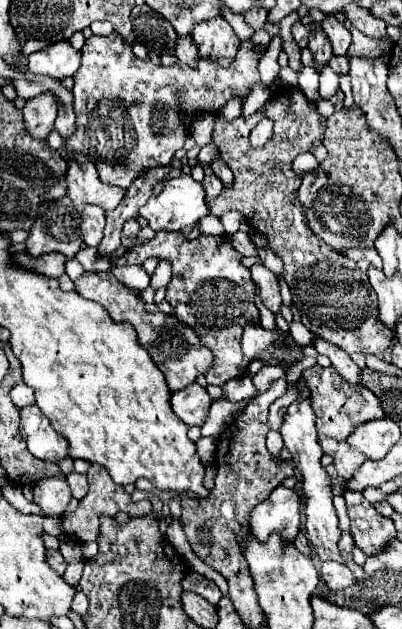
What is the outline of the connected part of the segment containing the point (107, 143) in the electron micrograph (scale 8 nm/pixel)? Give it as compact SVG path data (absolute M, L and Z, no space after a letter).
M113 31L107 37L91 35L81 49L83 53L81 67L73 75L77 127L73 135L65 141L63 153L67 157L73 157L75 153L85 155L97 167L101 183L129 189L143 169L171 163L173 155L185 145L185 139L189 137L191 121L197 113L213 113L213 111L217 113L231 97L235 95L245 97L251 91L251 87L259 81L259 71L257 71L259 53L253 53L253 45L259 43L263 51L269 39L271 37L267 33L259 33L259 35L253 35L249 41L243 41L229 67L221 67L213 59L207 59L201 55L197 55L195 67L189 67L181 61L177 61L171 67L163 67L159 63L153 63L151 59L135 57L131 51L131 45L127 45L127 41L117 31Z

